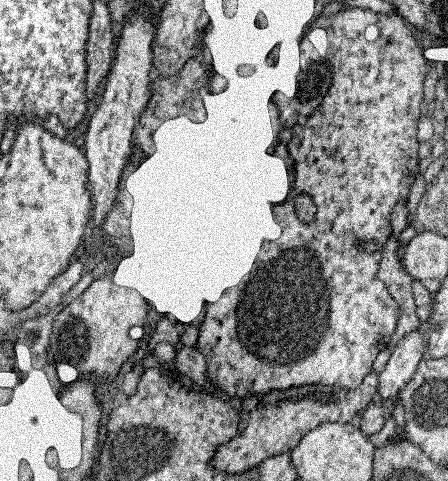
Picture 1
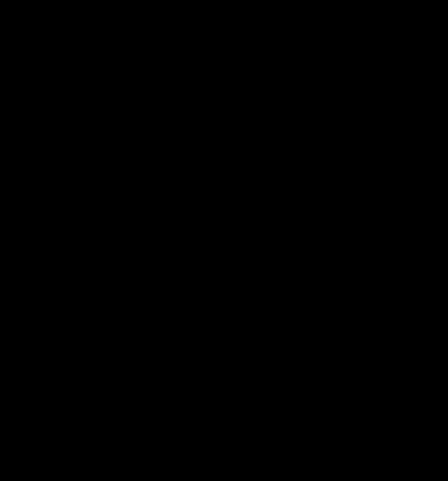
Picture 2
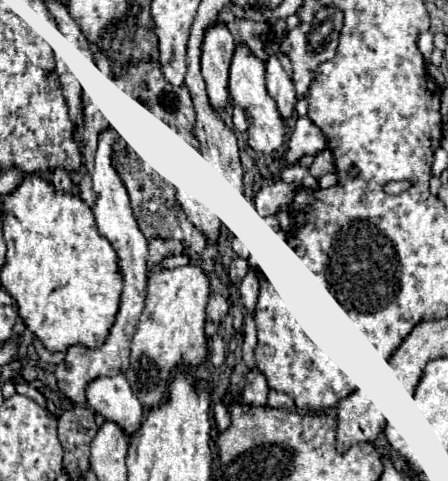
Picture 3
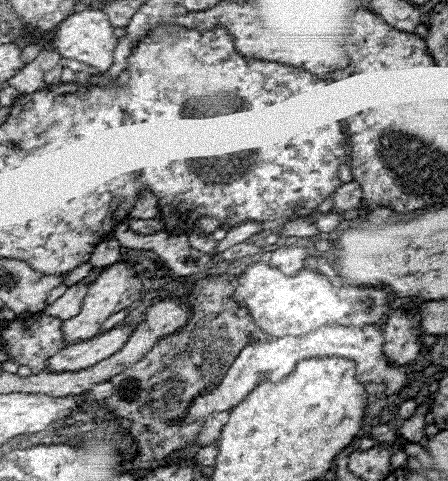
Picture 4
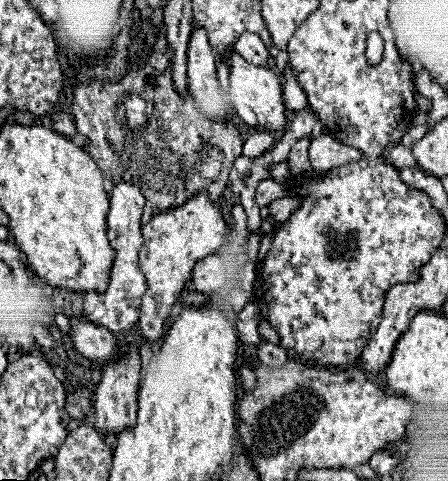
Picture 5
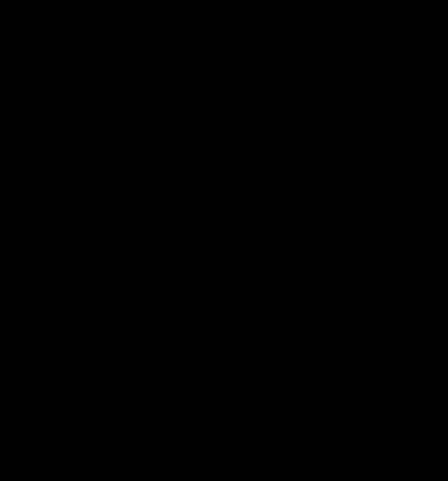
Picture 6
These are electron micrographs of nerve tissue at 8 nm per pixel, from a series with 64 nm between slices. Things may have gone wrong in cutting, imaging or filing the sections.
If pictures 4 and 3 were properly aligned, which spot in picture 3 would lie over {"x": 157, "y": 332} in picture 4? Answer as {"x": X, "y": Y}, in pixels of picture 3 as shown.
{"x": 215, "y": 149}

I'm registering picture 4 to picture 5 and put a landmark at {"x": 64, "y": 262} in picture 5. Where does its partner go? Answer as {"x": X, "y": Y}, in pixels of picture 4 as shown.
{"x": 331, "y": 413}

